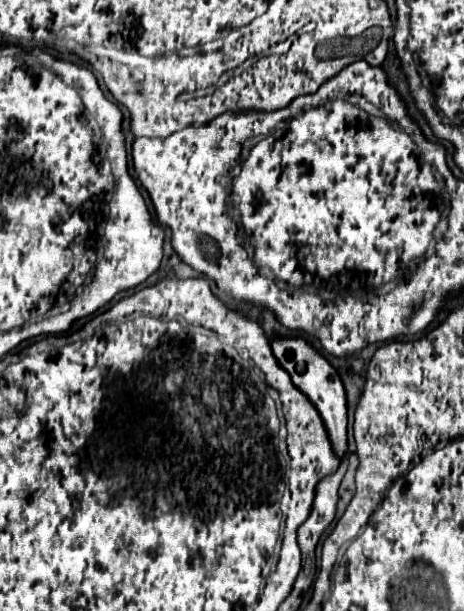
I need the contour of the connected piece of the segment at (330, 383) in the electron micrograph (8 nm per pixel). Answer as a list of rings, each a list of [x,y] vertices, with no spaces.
[[[274,337],[270,341],[272,353],[276,361],[288,371],[292,377],[292,383],[316,405],[318,413],[324,419],[324,425],[328,429],[330,441],[334,445],[334,451],[338,457],[346,453],[346,425],[348,425],[348,415],[346,415],[346,391],[342,387],[342,381],[336,373],[336,369],[302,337]]]

